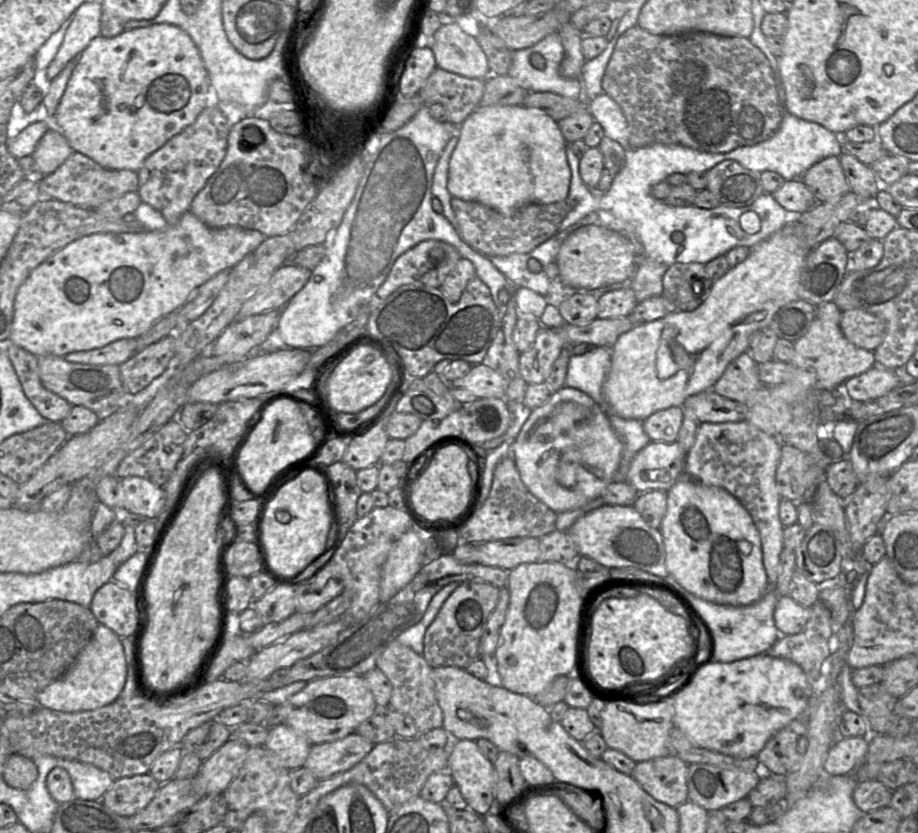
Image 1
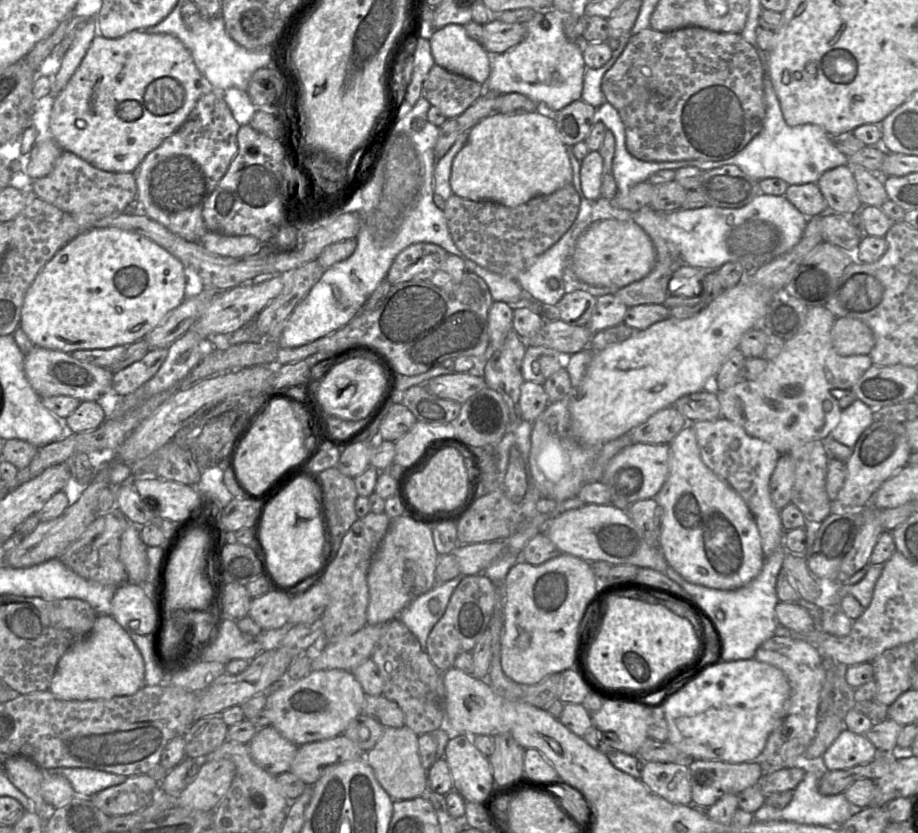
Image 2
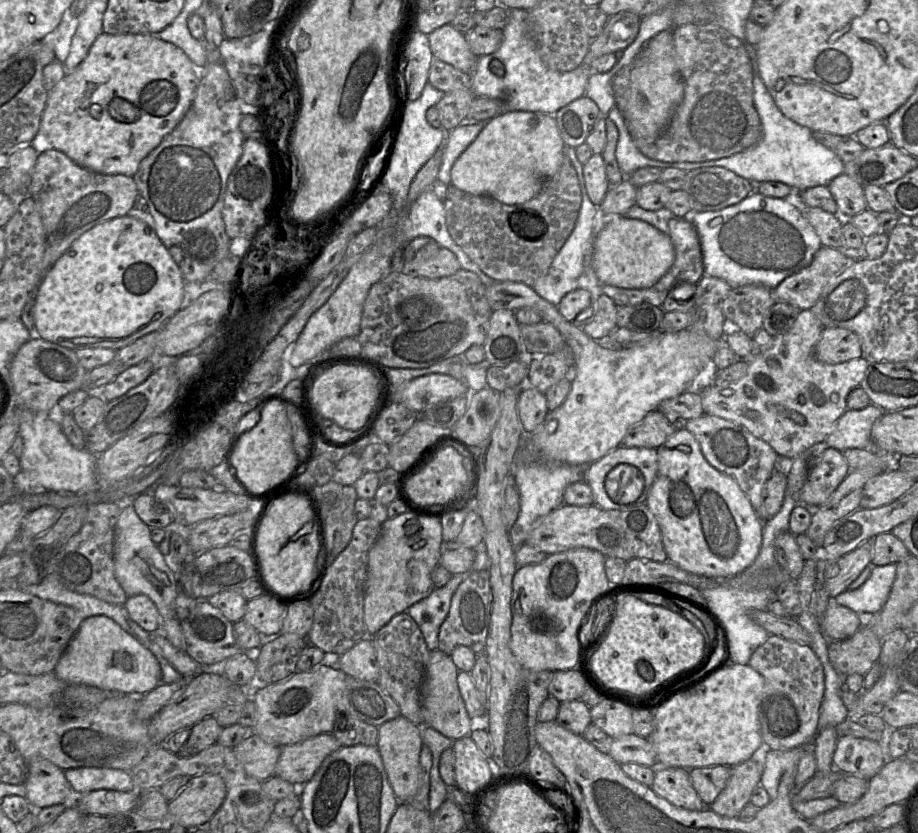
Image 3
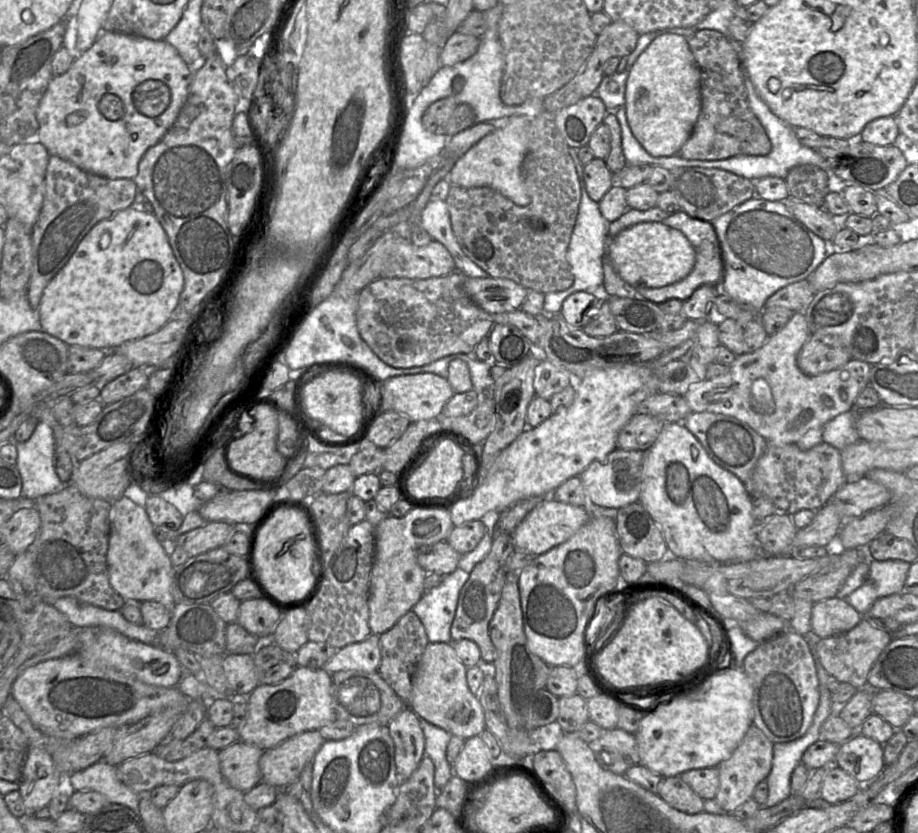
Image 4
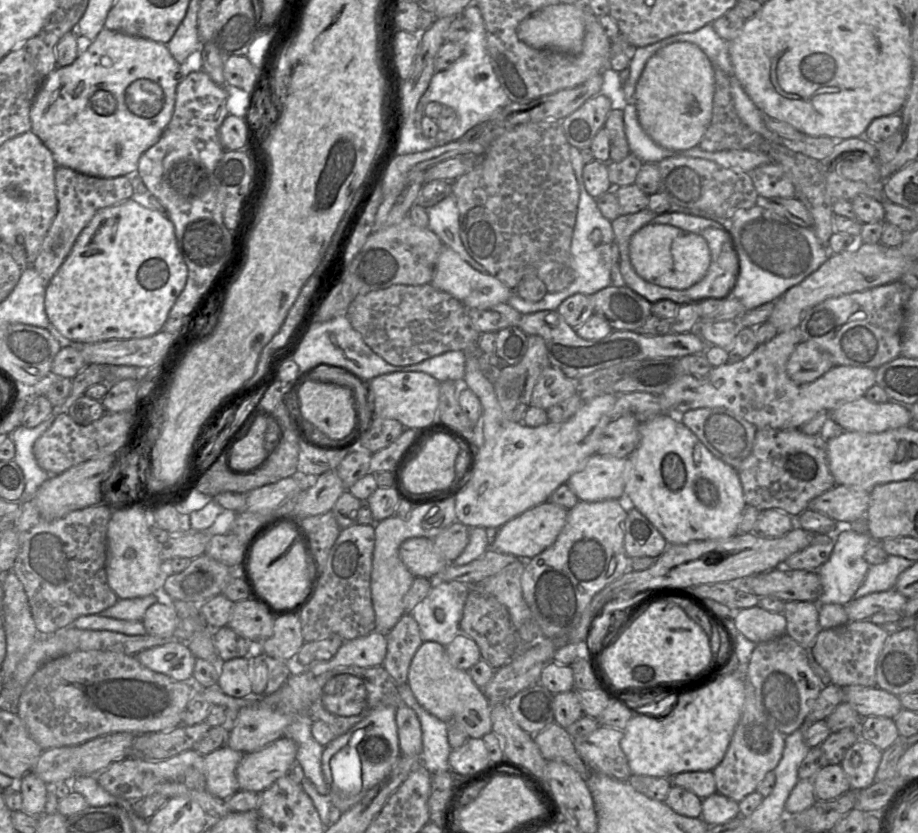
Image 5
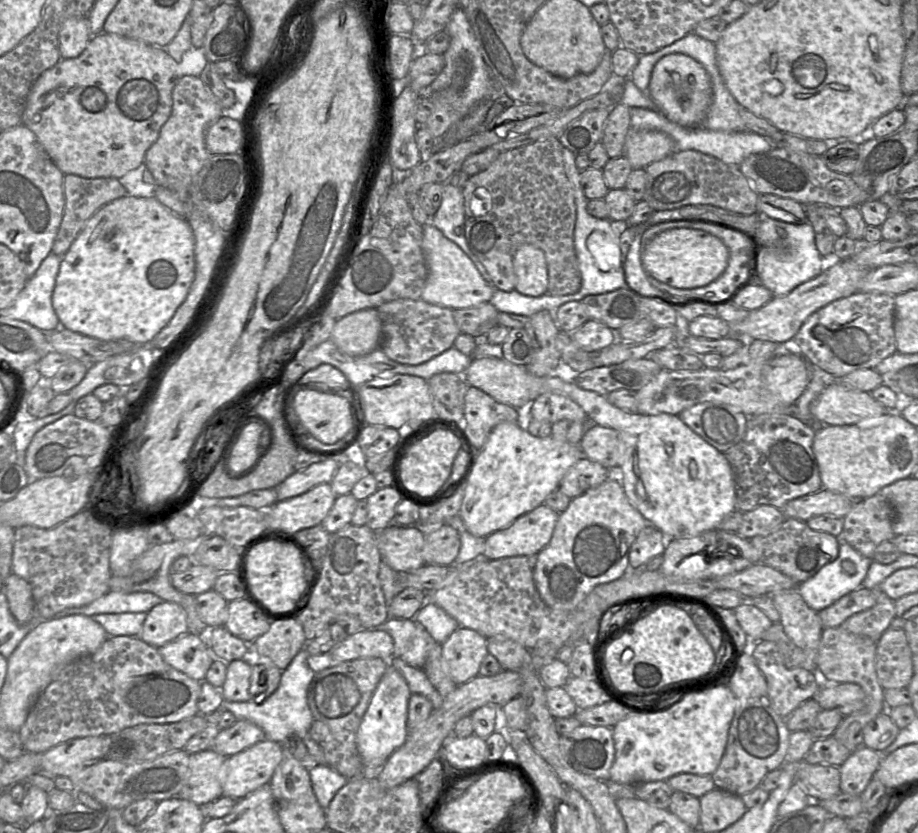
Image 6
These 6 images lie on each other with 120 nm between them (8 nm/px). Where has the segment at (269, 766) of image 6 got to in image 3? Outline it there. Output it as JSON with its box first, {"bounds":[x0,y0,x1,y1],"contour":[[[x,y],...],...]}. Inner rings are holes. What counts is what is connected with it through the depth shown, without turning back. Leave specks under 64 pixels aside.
{"bounds":[275,733,341,785],"contour":[[[331,733],[283,746],[275,775],[294,785],[304,785],[314,776],[323,761],[340,747],[341,744]]]}

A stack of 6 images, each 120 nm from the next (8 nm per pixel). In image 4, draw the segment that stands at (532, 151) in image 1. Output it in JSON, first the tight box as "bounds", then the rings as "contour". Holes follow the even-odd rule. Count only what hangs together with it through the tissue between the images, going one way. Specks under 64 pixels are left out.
{"bounds":[448,115,532,206],"contour":[[[523,115],[501,118],[507,119],[501,127],[496,128],[493,132],[479,140],[456,161],[448,173],[448,181],[451,185],[465,188],[489,187],[498,191],[518,206],[528,205],[531,202],[531,197],[522,178],[522,163],[529,151],[530,141],[532,140],[532,118]]]}

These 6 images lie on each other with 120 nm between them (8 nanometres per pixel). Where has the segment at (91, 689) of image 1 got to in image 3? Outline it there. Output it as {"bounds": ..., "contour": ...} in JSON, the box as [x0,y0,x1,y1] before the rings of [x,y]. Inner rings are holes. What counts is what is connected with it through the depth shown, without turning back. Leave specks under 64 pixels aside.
{"bounds":[54,615,161,695],"contour":[[[94,615],[84,619],[54,669],[63,681],[84,684],[124,695],[144,695],[161,683],[155,655],[113,619]]]}

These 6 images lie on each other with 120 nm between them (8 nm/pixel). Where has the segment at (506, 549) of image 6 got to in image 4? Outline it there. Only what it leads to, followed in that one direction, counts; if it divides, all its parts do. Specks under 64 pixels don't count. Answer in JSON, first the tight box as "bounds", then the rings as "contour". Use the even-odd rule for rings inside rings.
{"bounds":[512,497,590,556],"contour":[[[552,497],[543,498],[515,528],[512,540],[516,550],[540,556],[570,539],[590,518],[589,511],[584,507],[566,504]]]}

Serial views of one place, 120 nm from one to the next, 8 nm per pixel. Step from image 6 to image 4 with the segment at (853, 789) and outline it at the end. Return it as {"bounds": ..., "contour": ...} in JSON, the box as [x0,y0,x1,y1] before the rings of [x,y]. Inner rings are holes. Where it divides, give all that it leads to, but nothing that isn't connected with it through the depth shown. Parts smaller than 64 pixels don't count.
{"bounds":[835,733,884,784],"contour":[[[856,733],[838,745],[835,765],[852,776],[859,784],[868,784],[884,770],[883,744]]]}

